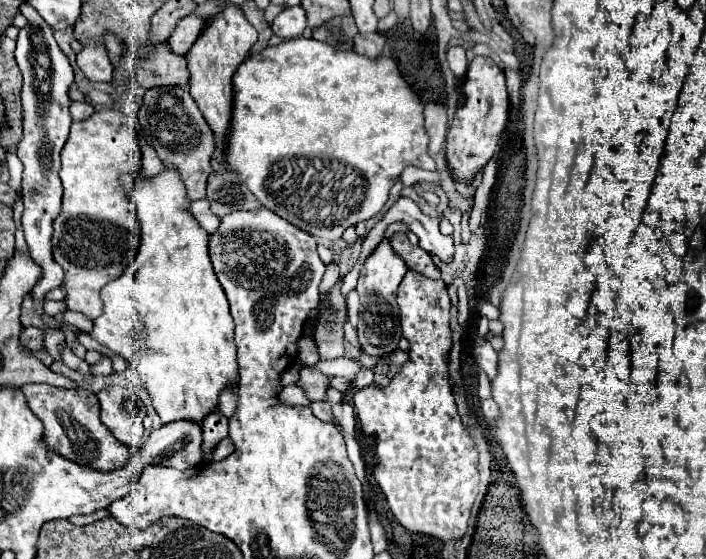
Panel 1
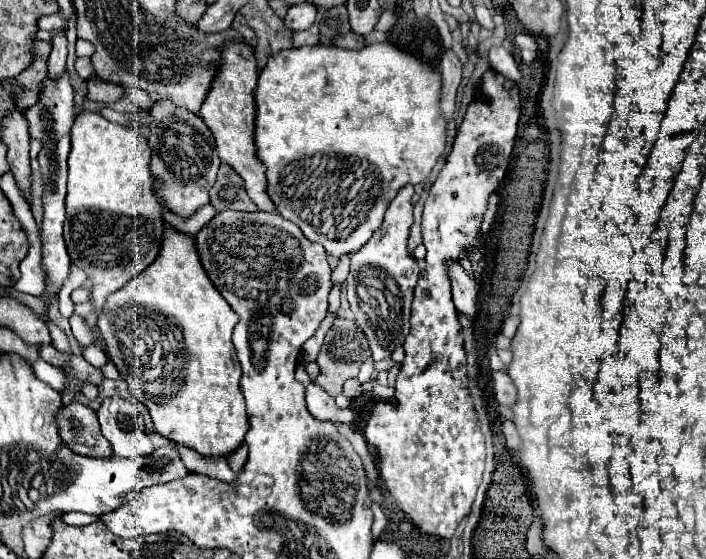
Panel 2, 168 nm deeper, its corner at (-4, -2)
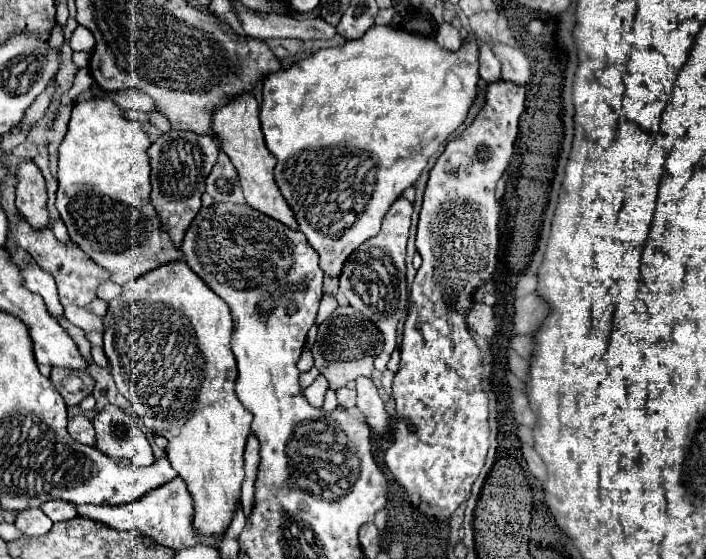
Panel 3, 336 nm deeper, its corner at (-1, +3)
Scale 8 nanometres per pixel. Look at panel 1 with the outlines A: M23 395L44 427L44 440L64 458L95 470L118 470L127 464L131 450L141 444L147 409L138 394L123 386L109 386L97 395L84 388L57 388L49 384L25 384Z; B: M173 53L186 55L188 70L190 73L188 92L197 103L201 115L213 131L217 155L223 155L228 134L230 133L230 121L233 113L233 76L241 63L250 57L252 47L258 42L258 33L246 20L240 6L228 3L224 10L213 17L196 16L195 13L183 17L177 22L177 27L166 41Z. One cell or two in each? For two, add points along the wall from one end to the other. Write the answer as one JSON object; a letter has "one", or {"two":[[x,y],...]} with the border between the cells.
{"A":{"two":[[97,395],[100,421],[114,437],[131,449]]},"B":{"two":[[208,18],[203,31],[185,52],[186,54]]}}

